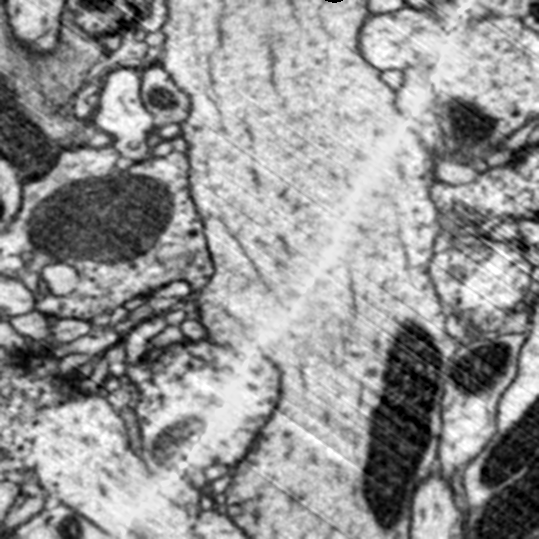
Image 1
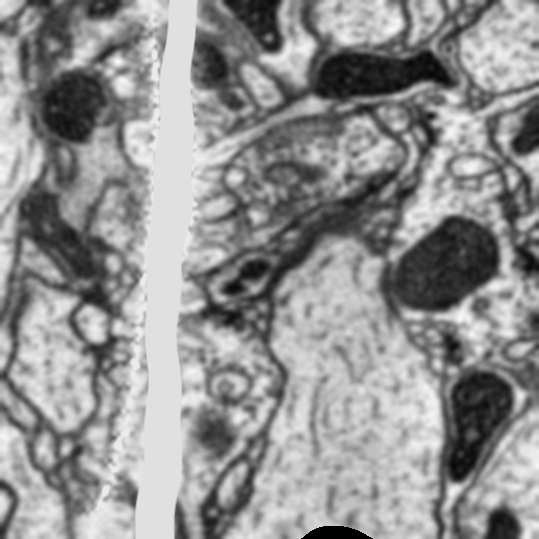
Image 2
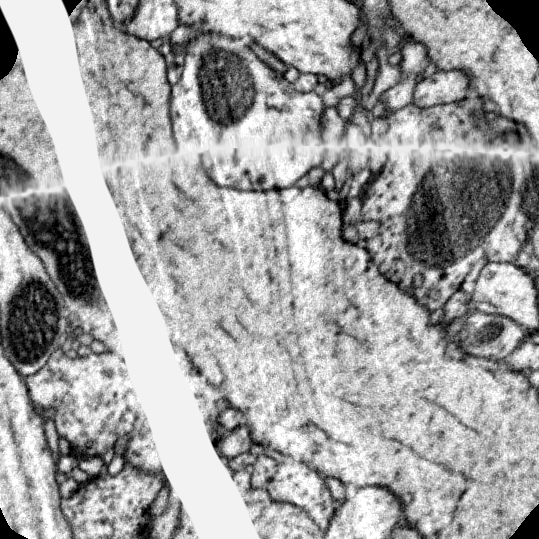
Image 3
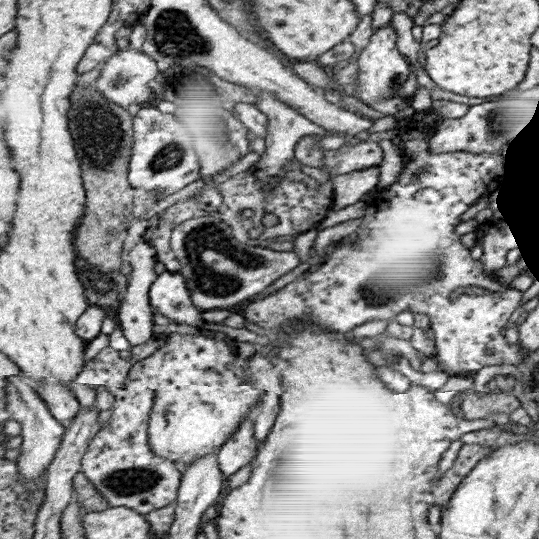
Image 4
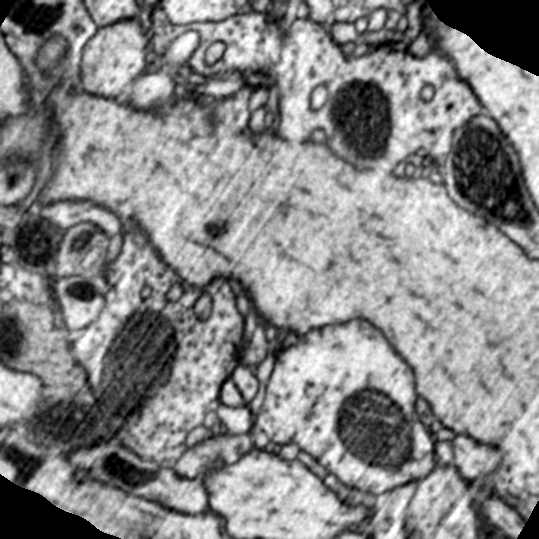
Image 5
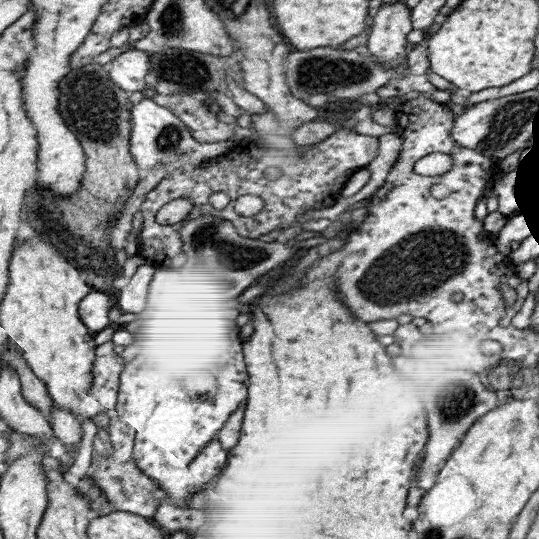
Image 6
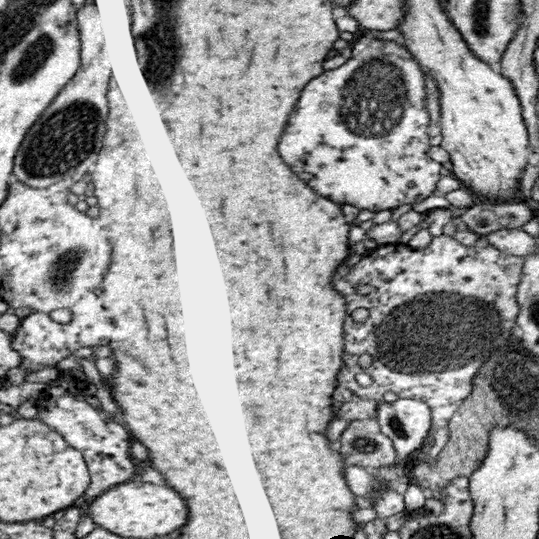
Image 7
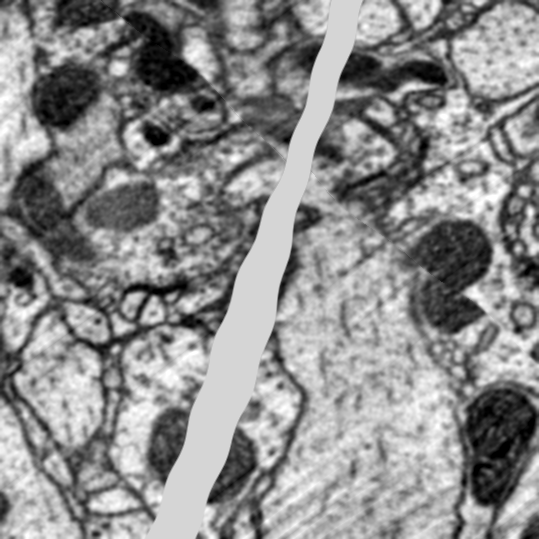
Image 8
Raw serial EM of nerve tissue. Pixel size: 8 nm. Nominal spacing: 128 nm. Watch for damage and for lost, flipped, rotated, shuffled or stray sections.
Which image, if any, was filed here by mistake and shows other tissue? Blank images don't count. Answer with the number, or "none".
none

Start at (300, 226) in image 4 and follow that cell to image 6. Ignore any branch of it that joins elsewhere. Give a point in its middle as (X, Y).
(314, 176)

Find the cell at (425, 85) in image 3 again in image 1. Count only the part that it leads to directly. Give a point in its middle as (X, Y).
(7, 297)

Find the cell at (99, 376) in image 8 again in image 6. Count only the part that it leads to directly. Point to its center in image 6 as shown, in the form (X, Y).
(41, 320)

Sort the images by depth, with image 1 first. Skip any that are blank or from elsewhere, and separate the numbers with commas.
1, 3, 7, 5, 8, 2, 6, 4

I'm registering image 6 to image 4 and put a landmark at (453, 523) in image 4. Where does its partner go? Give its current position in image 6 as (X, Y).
(427, 517)

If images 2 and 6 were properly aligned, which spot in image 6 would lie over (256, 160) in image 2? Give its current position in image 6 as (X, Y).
(225, 158)

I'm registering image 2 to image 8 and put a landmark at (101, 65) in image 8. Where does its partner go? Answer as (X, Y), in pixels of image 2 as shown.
(97, 66)

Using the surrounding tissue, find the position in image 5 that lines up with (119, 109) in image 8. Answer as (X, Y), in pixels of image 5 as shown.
(54, 306)

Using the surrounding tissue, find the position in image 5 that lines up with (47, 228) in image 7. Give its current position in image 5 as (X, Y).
(411, 113)

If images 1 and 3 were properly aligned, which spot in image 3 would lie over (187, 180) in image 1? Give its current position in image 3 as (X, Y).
(418, 285)

